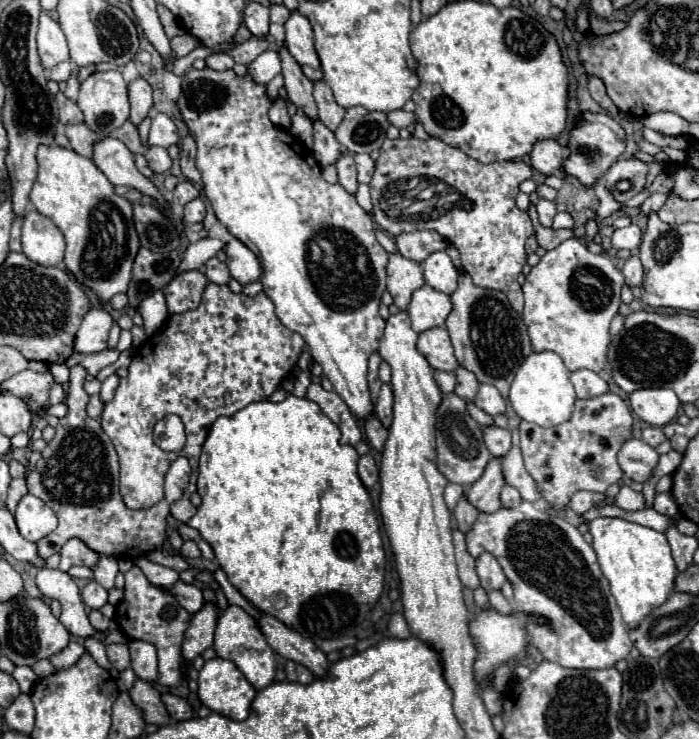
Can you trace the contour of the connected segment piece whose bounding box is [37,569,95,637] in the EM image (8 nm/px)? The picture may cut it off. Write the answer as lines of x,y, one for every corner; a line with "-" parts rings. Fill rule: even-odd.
41,569
37,573
37,587
45,597
61,603
61,623
69,633
77,637
91,637
95,633
87,619
79,587
67,573
59,569

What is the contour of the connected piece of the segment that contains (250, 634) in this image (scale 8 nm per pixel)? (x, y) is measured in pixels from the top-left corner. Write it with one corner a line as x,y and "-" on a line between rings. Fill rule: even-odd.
227,607
219,621
217,621
217,629
215,629
215,645
213,645
215,653
221,659
233,661
237,665
237,669
247,677
247,681
259,691
263,687
267,687
269,683
273,683
275,677
275,653
273,649
267,645
263,633
259,631
255,619
251,615
247,615
241,607

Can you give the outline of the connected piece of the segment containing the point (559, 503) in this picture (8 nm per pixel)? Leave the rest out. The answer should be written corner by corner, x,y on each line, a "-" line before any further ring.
605,393
605,395
593,397
593,399
577,399
571,419
557,425
557,427
543,429
535,423
521,421
519,433
521,433
521,453
525,459
525,469
533,477
533,481
537,483
537,489
543,495
543,499
555,511
561,511
569,505
569,499
573,497
573,493
577,493
581,489
605,493
609,485
621,481
623,471
617,463
617,453
623,447
623,443
627,439
631,439
631,431
633,431
633,415
619,395

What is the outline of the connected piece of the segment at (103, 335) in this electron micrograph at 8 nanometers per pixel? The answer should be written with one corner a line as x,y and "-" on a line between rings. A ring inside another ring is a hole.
103,307
89,309
75,335
75,351
83,355
103,351
107,347
111,325
113,325
113,319
107,313
107,309

